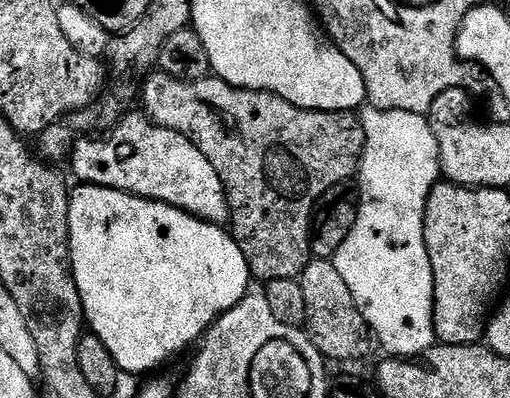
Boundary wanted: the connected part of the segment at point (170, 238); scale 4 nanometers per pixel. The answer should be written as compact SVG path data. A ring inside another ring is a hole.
M80 184L71 191L69 200L68 200L68 243L70 244L70 252L72 253L72 275L74 276L74 280L78 284L78 292L82 296L82 304L84 305L84 316L87 322L87 325L90 327L91 333L96 334L98 336L98 340L102 340L102 344L106 344L106 348L110 348L110 356L114 356L114 360L120 365L121 371L125 375L128 374L148 374L151 375L153 372L151 370L156 370L159 368L163 362L168 362L171 360L175 354L180 354L183 352L187 346L195 347L197 343L201 341L203 335L207 334L209 326L212 325L213 322L216 321L217 318L221 318L222 315L226 313L230 308L234 308L237 306L241 300L244 299L244 295L249 293L250 286L248 286L248 282L250 283L250 271L248 269L248 261L246 260L246 256L242 252L242 248L239 244L236 243L235 237L231 233L228 234L224 231L225 227L223 225L214 223L214 222L206 222L203 218L197 218L195 214L187 214L185 210L179 210L178 208L174 208L170 204L166 204L165 202L155 202L154 200L150 200L149 198L139 198L136 194L128 194L124 190L111 190L110 188L106 188L105 186L89 186L87 184Z

